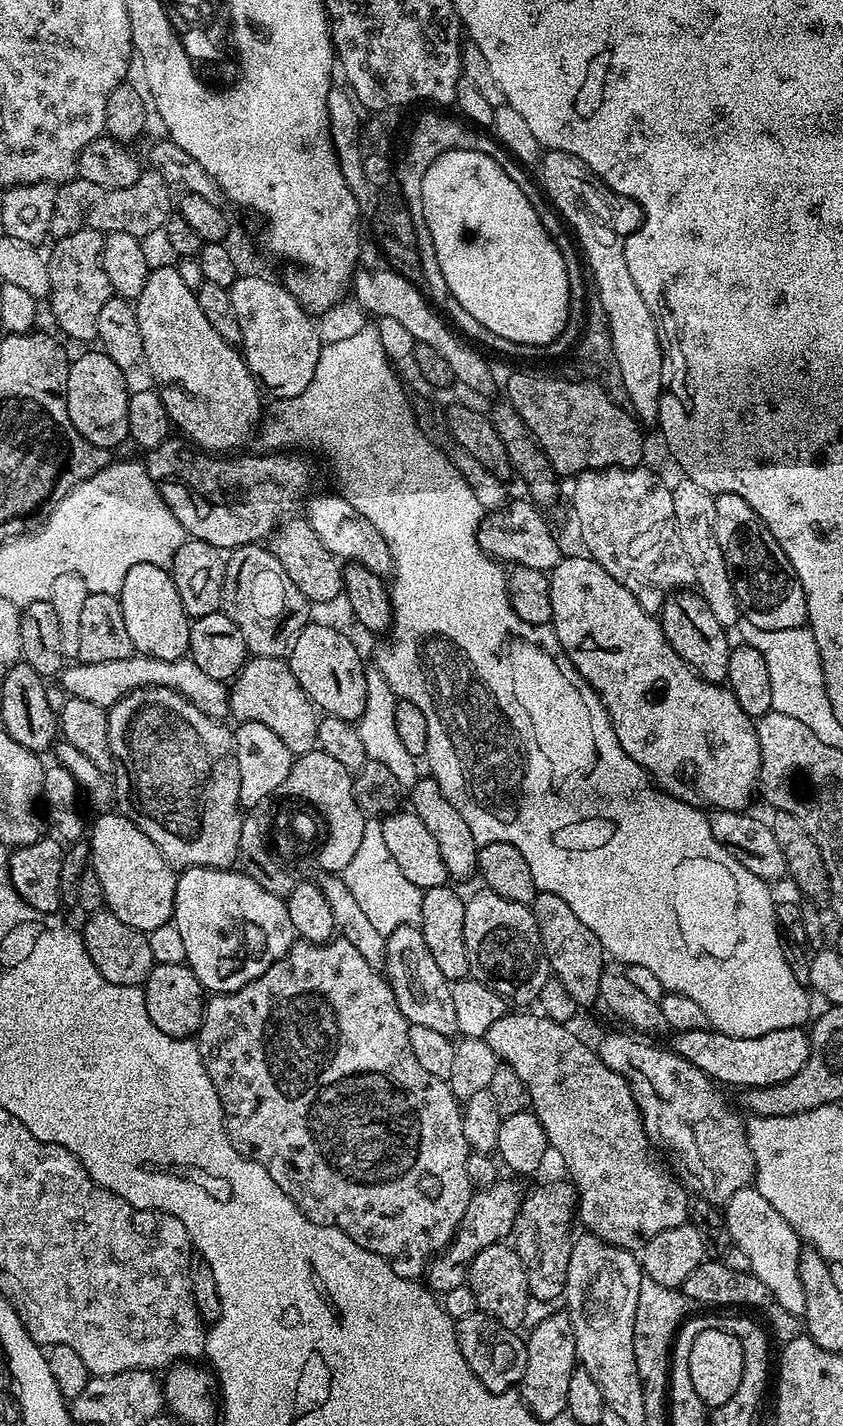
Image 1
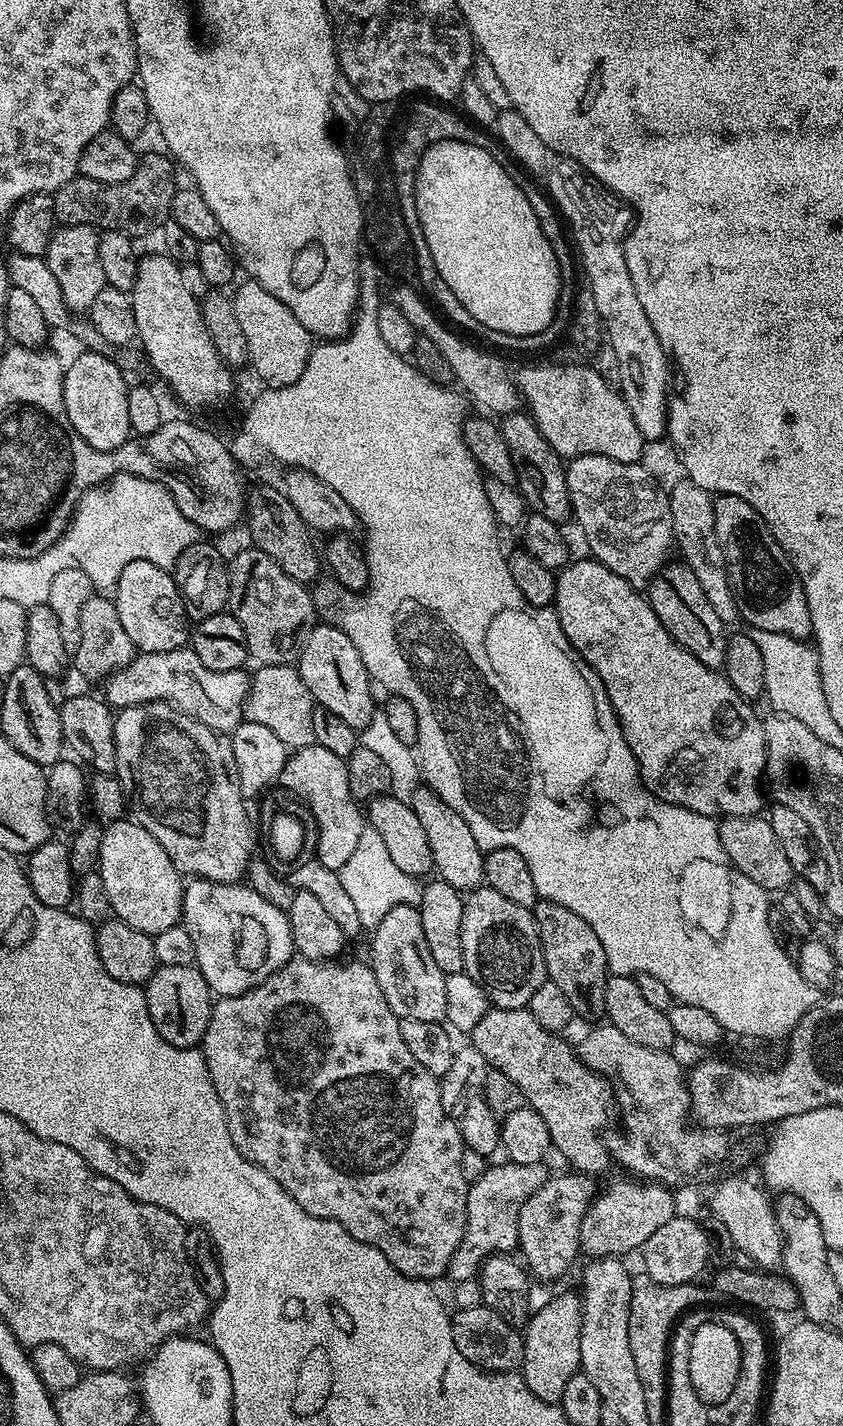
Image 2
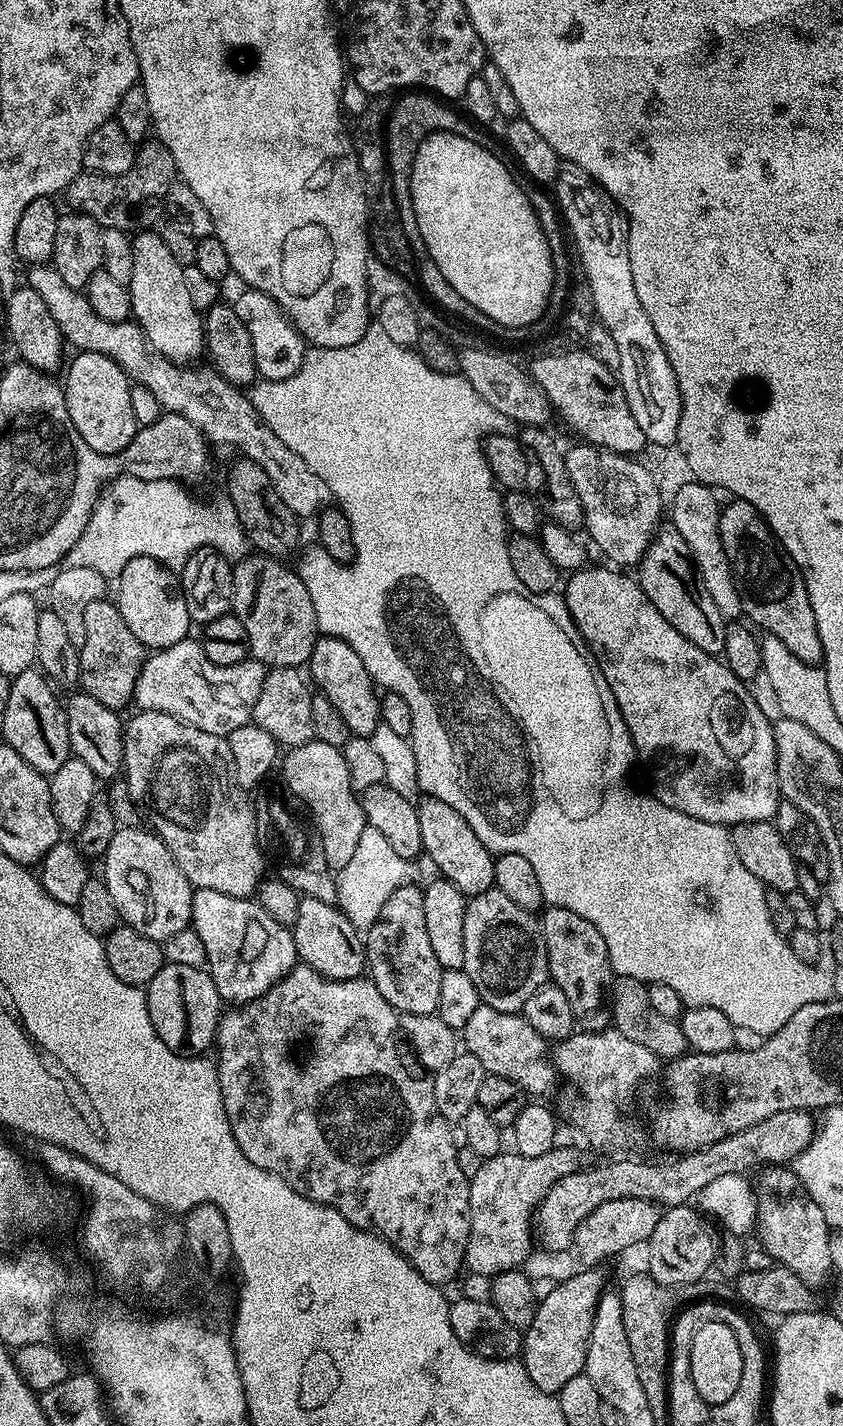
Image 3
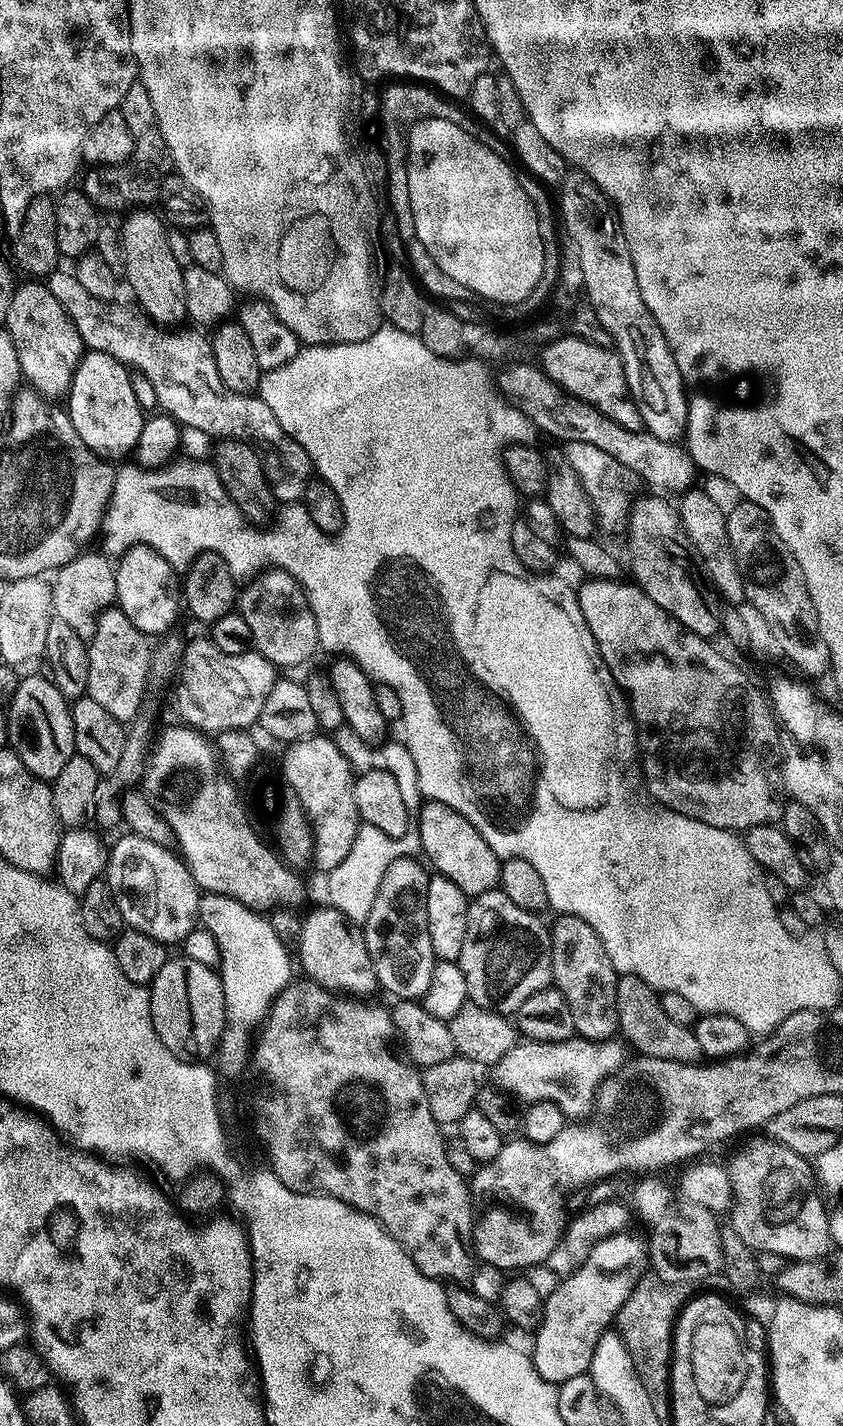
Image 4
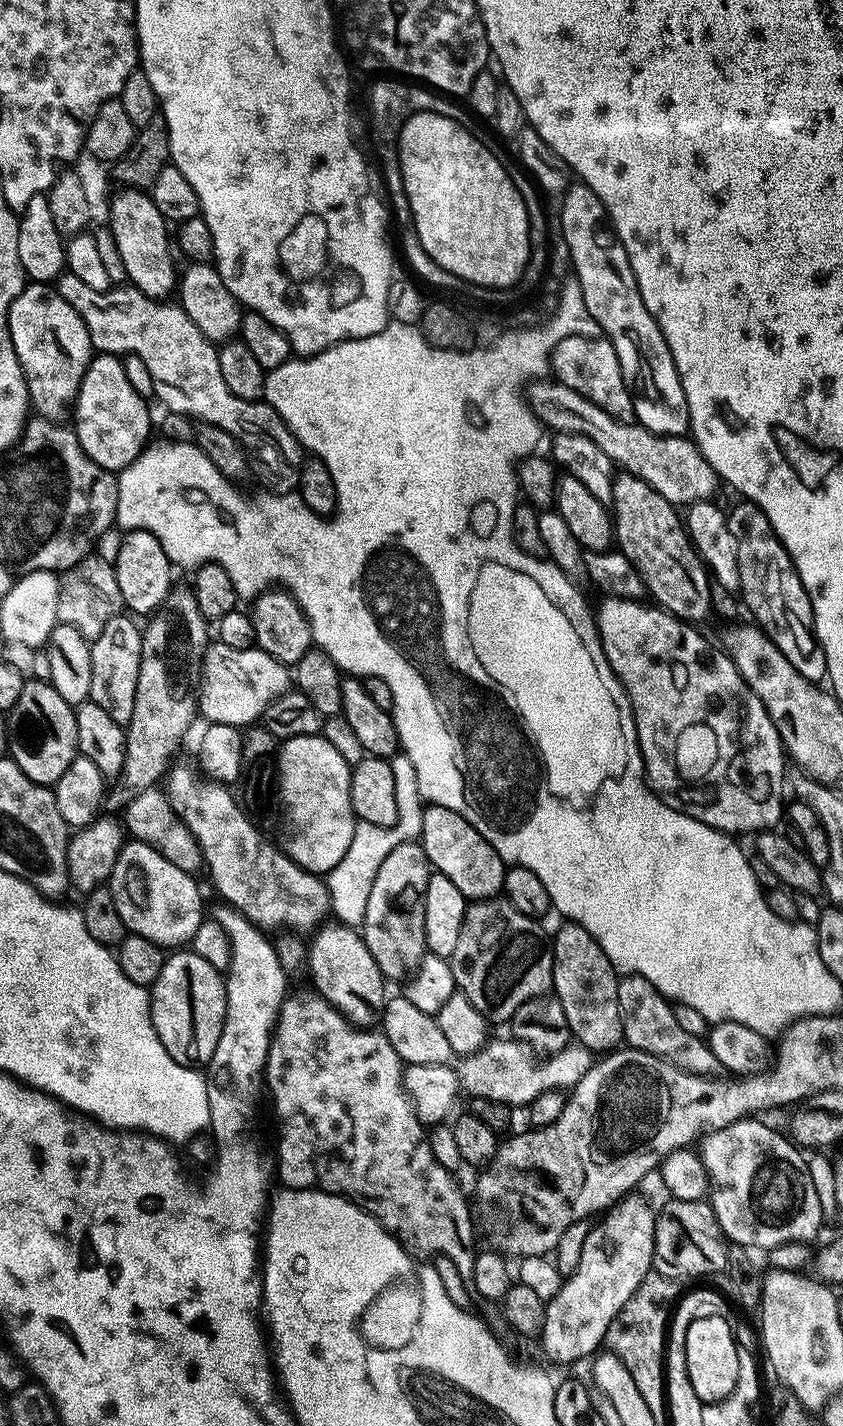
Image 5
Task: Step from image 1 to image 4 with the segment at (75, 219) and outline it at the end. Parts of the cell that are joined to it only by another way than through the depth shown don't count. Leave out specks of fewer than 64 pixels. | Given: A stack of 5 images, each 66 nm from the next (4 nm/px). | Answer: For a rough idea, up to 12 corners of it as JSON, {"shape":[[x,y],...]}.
{"shape":[[159,129],[86,185],[97,209],[148,206],[174,168]]}

